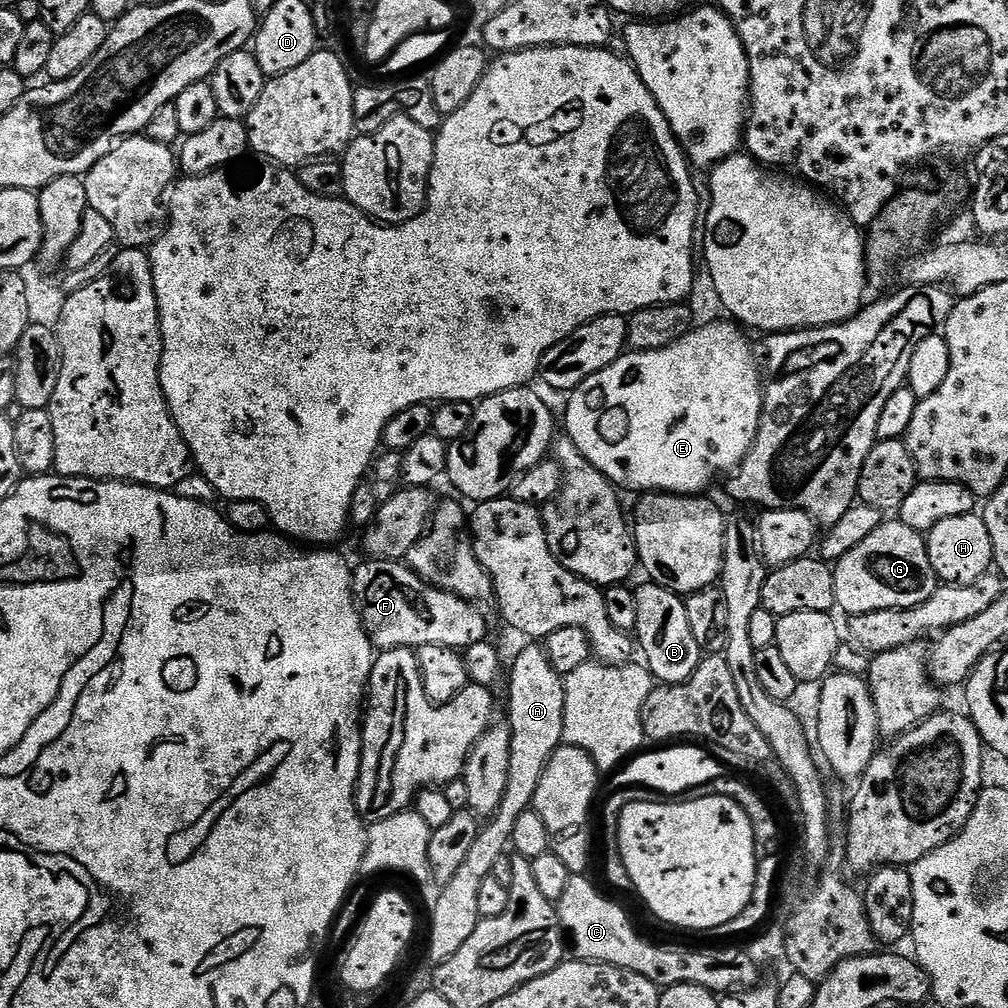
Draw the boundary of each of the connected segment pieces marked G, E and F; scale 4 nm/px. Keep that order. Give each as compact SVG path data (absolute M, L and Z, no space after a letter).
M899 518L885 519L865 538L860 545L854 546L850 554L846 554L841 560L835 561L834 594L836 595L836 608L839 611L848 612L849 617L858 614L870 614L874 610L894 610L895 608L913 608L930 598L938 587L938 581L934 574L934 566L930 566L930 554L928 553L927 539L921 533L910 530Z
M716 320L713 324L704 324L701 326L693 327L691 332L687 332L682 338L678 338L678 342L674 342L670 346L662 346L658 350L646 350L645 352L633 352L631 350L625 351L623 356L617 358L617 360L610 366L606 366L606 370L598 370L598 374L594 374L590 378L586 378L586 382L582 382L577 388L573 388L570 395L567 397L568 409L564 412L564 420L562 416L562 428L566 431L567 439L573 440L578 446L581 456L585 456L588 461L596 468L607 480L612 481L613 485L617 489L625 490L624 488L633 488L636 494L643 494L646 492L675 492L677 496L699 496L707 493L708 487L712 484L712 472L728 472L739 468L740 463L746 458L748 451L752 449L752 444L756 440L756 435L760 429L760 419L764 413L764 389L761 387L762 380L756 377L756 368L751 364L752 360L752 348L748 345L748 340L743 336L745 333L742 331L741 325L736 322L727 322L723 324L722 321Z
M369 559L368 564L355 565L352 573L352 590L356 593L356 603L360 609L360 617L364 623L364 629L368 632L368 637L372 640L373 645L377 649L387 650L390 648L411 648L413 650L421 648L422 646L446 646L447 648L455 648L457 650L463 650L474 646L474 642L482 642L489 639L490 633L488 633L488 620L479 612L477 605L470 600L463 600L460 596L450 594L446 590L436 588L432 584L428 584L423 578L414 571L413 568L408 567L407 563L398 560L373 560Z

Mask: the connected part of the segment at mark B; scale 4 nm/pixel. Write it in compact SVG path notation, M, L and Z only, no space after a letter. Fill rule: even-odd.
M641 583L635 594L638 598L638 622L634 636L638 641L639 655L640 652L644 655L643 663L661 684L686 682L690 674L698 670L702 653L686 618L685 597L653 583Z

